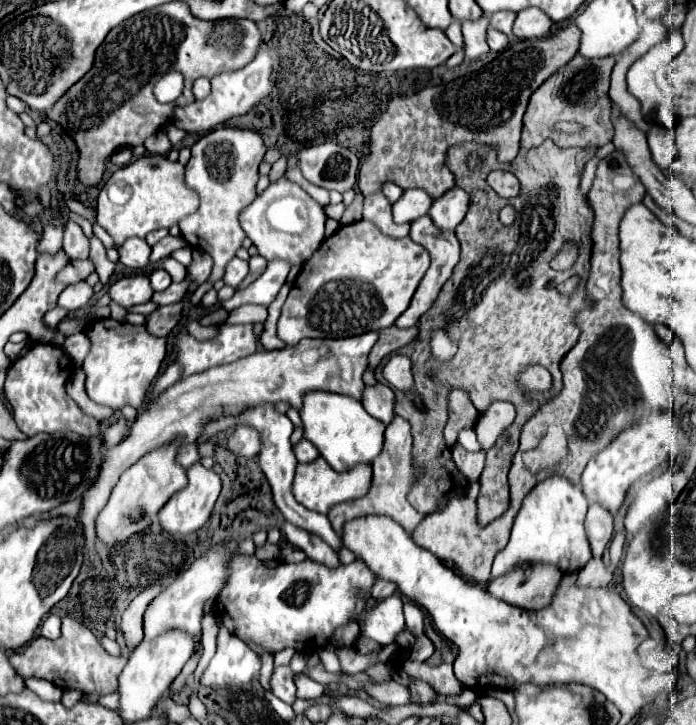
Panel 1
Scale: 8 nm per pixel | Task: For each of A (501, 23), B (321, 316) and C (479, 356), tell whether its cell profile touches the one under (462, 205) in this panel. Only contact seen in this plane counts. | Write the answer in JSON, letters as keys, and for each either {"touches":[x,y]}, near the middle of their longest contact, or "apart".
{"A":"apart","B":"apart","C":{"touches":[469,205]}}

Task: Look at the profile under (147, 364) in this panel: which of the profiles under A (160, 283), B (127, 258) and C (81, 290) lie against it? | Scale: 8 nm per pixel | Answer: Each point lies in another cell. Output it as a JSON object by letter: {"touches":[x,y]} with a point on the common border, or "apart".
{"A":"apart","B":"apart","C":"apart"}

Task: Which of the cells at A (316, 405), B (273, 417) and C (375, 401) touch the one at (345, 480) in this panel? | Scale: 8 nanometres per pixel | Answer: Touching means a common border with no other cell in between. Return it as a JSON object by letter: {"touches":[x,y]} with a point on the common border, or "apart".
{"A":{"touches":[339,471]},"B":{"touches":[299,501]},"C":"apart"}

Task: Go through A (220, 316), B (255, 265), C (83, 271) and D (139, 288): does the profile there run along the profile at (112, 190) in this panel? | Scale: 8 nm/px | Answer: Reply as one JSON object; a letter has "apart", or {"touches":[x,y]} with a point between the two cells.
{"A":"apart","B":"apart","C":"apart","D":"apart"}

